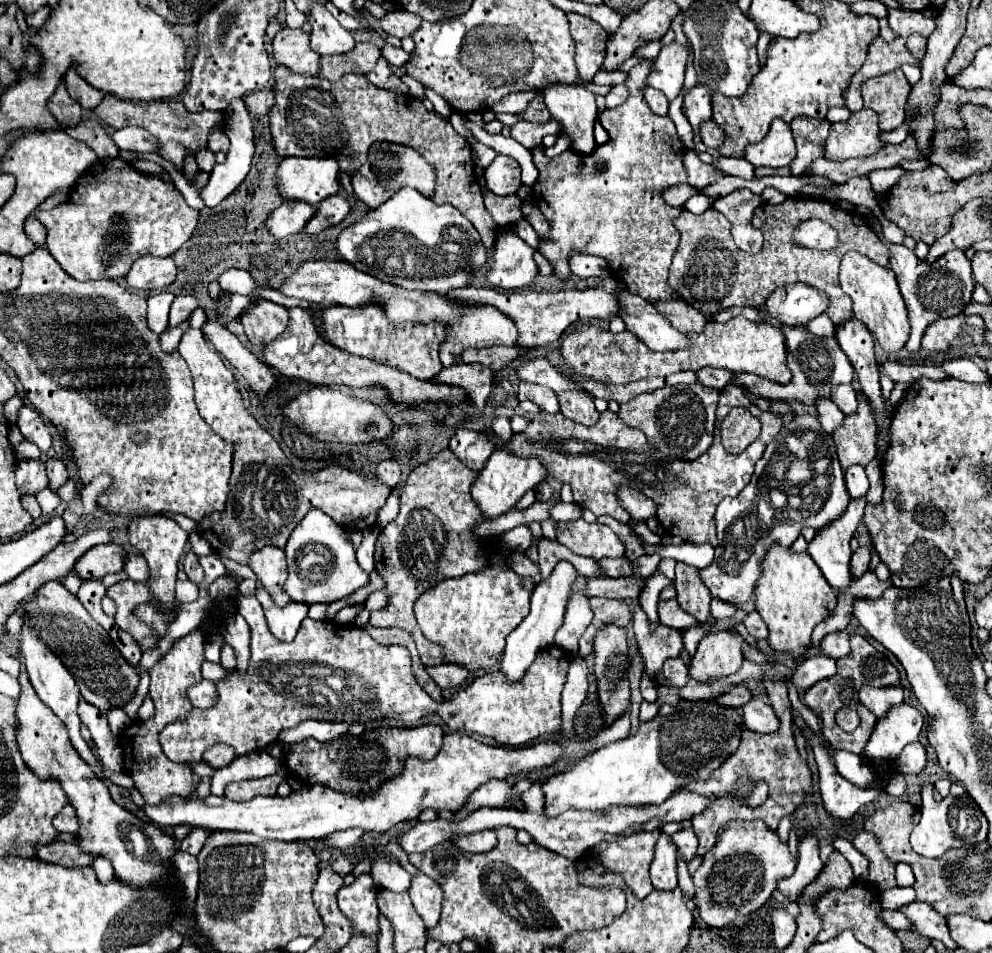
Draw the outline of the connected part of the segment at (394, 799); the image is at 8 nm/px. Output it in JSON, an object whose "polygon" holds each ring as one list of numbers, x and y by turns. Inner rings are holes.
{"polygon":[[451,732,445,734,443,738,443,748,439,750,439,754,433,760,419,760,419,758,407,758,403,772,399,776,395,776,393,780,383,782,383,786,379,790,375,790,375,794,345,794,345,792,335,792,327,786,319,786,319,784,311,784,311,786,303,786,301,792,291,792,289,796,281,798,281,796,257,796,251,802,231,802,225,796,207,796,205,800,201,798,167,798,167,802,161,802,159,806,149,806,145,804,141,810,149,816,151,822,159,824,159,826,177,826,177,824,189,824,193,828,205,828,209,832,215,830,229,830,229,832,251,832,255,836,261,838,273,838,273,840,285,840,285,842,293,842,293,840,319,840,327,834,333,834,337,830,347,830,347,828,363,828,363,830,371,830,371,832,387,832,391,828,395,828,399,822,405,820,413,820,421,814,421,810,425,808,443,808,449,812,455,812,463,806,463,802,485,782,489,782,491,778,499,778,505,780,509,776,517,776,523,772,531,772,535,768,543,768,543,766,551,766,559,760,559,756,563,754,561,746,557,746,555,742,539,742,533,744,529,748,501,748,501,746,487,746,481,744,473,738,469,738,467,734,461,732]]}

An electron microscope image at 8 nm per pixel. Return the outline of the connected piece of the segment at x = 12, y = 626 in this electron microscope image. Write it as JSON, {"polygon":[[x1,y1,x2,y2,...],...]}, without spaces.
{"polygon":[[19,604,17,614,13,614,13,616,7,620,7,624,5,624,5,630,7,630,7,634,11,634,11,638,19,634,19,630,21,630,21,626,23,626,23,616,25,616,25,614,23,614,21,604]]}

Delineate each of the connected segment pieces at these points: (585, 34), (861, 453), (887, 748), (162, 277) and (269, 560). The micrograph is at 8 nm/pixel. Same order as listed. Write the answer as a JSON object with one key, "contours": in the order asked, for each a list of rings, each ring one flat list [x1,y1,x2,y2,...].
{"contours":[[[569,12,569,26,571,26,571,38,577,48,577,54,575,54,577,70,581,78,589,82,603,64,605,44,609,34,591,18,585,18,573,12]],[[857,392,857,400,859,408,855,414,845,416,843,426,833,432,837,456,843,470,853,464,867,466,877,456,877,426,875,418,871,418,871,406,867,406,867,398,863,398,861,392]],[[909,704,891,708,883,718,877,720,863,758,897,758,907,744,917,742,921,728,923,716,917,708]],[[143,256,133,262,131,270,125,274,125,282,137,290,159,290,169,286,177,276,177,266,171,256,153,258]],[[263,546,261,550,251,554,249,568,257,574,257,580,271,594,275,604,285,606,289,602,289,598,283,590,283,584,287,580,287,562,285,562,283,548]]]}

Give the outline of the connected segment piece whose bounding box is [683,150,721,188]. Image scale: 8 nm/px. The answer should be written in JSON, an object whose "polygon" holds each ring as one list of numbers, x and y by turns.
{"polygon":[[689,150,685,154,683,166,687,170,687,184,691,184,693,188,705,188,705,186,709,186,709,182,713,182,713,180,717,180,721,176,709,164,703,164,701,162,697,158,697,152,695,150]]}

